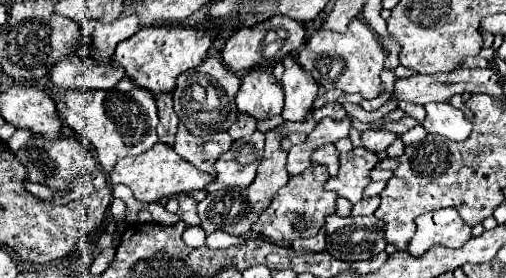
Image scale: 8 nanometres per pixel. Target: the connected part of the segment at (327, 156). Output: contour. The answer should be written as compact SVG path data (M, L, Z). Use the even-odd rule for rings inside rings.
M327 143L327 145L319 147L319 149L315 149L311 161L313 161L315 165L317 165L317 163L319 163L319 165L325 165L327 171L329 171L329 175L337 175L337 171L339 171L339 151L335 149L333 143Z

